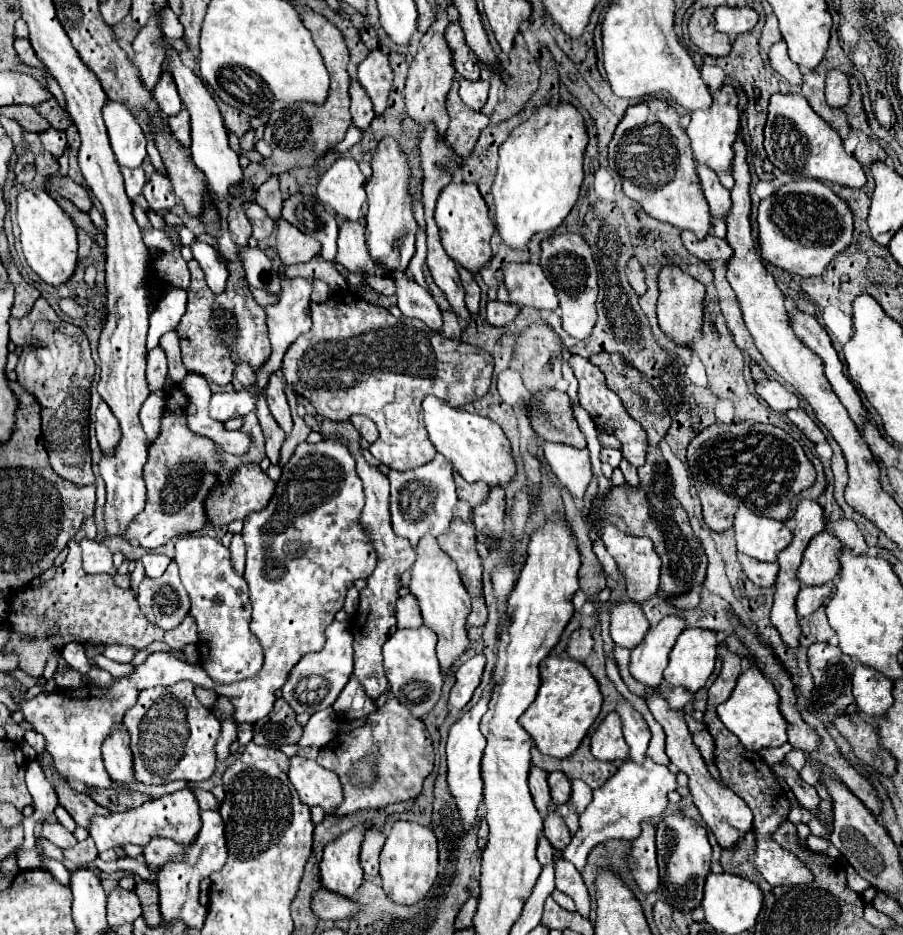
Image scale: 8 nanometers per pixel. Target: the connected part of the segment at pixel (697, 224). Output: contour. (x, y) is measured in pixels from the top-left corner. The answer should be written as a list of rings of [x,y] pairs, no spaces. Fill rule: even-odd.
[[[646,102],[630,106],[620,124],[616,126],[614,136],[608,144],[608,164],[612,170],[618,172],[624,194],[636,200],[644,208],[644,212],[648,212],[660,222],[668,222],[684,230],[682,242],[688,252],[692,252],[704,262],[726,262],[732,258],[732,248],[728,246],[728,242],[714,236],[714,232],[708,234],[708,202],[704,202],[704,194],[700,190],[700,180],[696,174],[696,164],[692,162],[692,148],[688,146],[688,136],[678,126],[676,114],[672,110],[652,112]],[[650,114],[656,116],[656,122],[652,124],[648,122]]]

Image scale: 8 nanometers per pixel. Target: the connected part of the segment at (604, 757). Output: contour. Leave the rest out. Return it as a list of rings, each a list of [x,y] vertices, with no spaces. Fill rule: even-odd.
[[[610,712],[604,722],[596,728],[596,732],[590,736],[592,754],[594,758],[602,762],[616,762],[628,758],[628,744],[622,736],[620,716],[616,712]]]

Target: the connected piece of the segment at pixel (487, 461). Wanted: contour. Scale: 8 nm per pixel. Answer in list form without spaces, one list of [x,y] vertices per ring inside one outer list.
[[[426,396],[422,408],[426,430],[434,448],[452,462],[454,470],[466,482],[484,480],[488,486],[506,486],[508,480],[512,480],[512,476],[516,474],[516,466],[510,442],[496,422],[478,414],[470,414],[462,408],[452,408],[446,400],[440,400],[436,396]]]

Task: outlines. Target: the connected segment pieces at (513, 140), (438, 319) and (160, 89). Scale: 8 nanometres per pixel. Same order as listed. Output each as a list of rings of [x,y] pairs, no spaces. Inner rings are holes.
[[[556,104],[556,106],[542,106],[534,116],[530,116],[526,122],[516,126],[508,140],[500,146],[500,158],[498,158],[498,170],[492,184],[492,196],[494,196],[494,226],[500,236],[500,242],[506,244],[512,250],[528,250],[528,242],[534,234],[546,232],[552,234],[562,220],[570,214],[572,206],[578,200],[578,192],[582,186],[582,158],[584,148],[588,144],[588,134],[584,128],[584,120],[580,112],[572,104]]]
[[[396,284],[398,308],[404,316],[418,318],[432,330],[440,330],[442,326],[442,312],[438,304],[430,296],[430,292],[420,284]]]
[[[164,72],[160,76],[160,82],[156,84],[156,90],[152,92],[152,96],[158,102],[158,108],[164,116],[172,116],[172,114],[178,114],[182,110],[182,102],[178,96],[176,84],[172,82],[172,76],[168,72]]]

